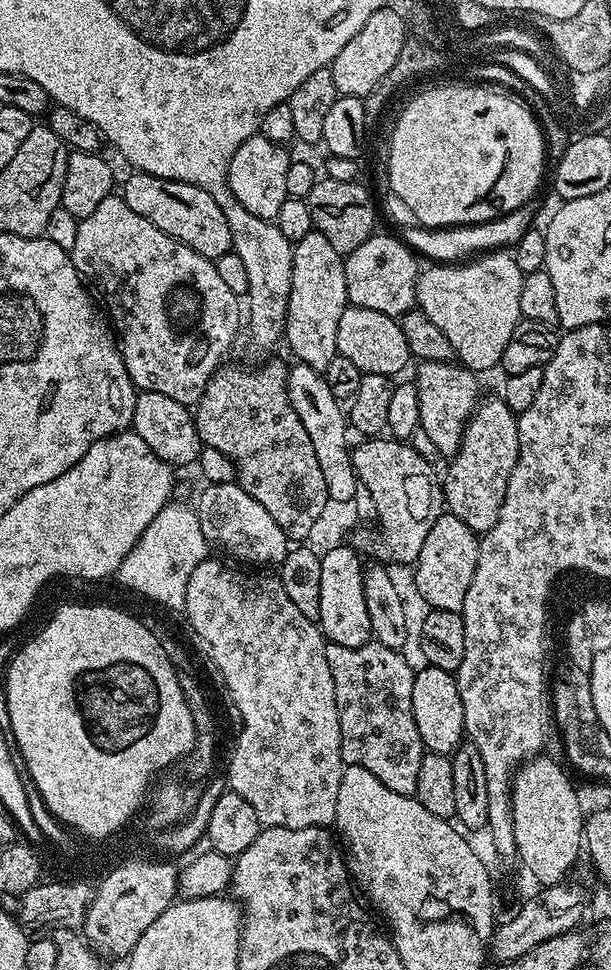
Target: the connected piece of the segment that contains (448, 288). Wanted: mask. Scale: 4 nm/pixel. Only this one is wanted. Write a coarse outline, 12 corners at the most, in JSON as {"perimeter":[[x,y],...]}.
{"perimeter":[[511,251],[432,262],[416,303],[476,374],[522,319]]}

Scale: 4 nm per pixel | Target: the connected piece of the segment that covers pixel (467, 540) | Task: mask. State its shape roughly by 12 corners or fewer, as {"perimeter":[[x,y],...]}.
{"perimeter":[[438,517],[414,571],[431,609],[460,612],[478,566],[477,533]]}

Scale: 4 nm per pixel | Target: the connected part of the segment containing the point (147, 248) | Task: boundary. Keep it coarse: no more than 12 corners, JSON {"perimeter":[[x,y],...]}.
{"perimeter":[[113,194],[70,255],[137,389],[195,405],[242,328],[215,263]]}

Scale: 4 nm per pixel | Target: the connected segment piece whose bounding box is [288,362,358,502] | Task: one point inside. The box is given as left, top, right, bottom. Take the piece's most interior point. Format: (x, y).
(318, 410)

